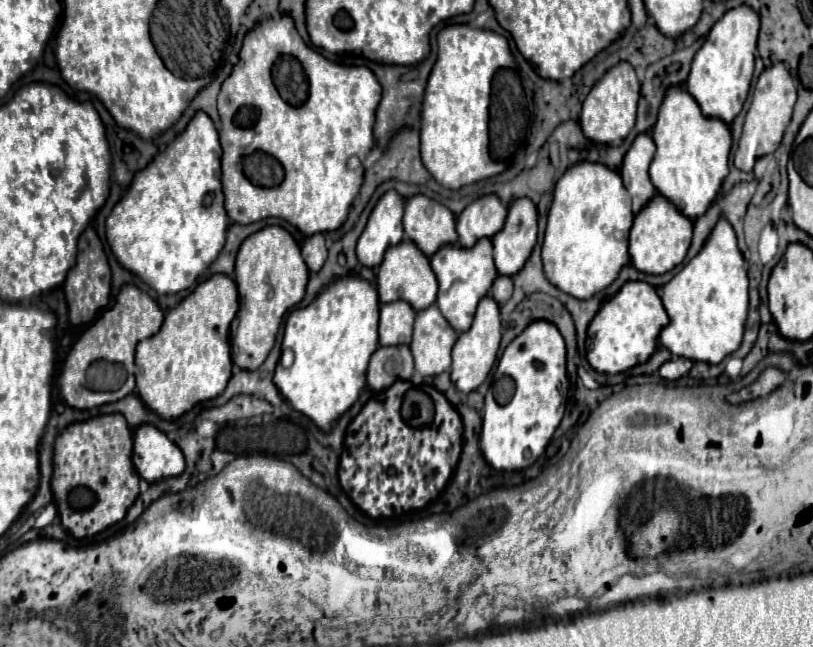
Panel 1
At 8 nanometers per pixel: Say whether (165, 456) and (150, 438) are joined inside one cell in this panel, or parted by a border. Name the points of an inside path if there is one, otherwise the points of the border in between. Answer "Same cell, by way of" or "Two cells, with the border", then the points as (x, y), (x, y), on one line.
Same cell, by way of (161, 446)

